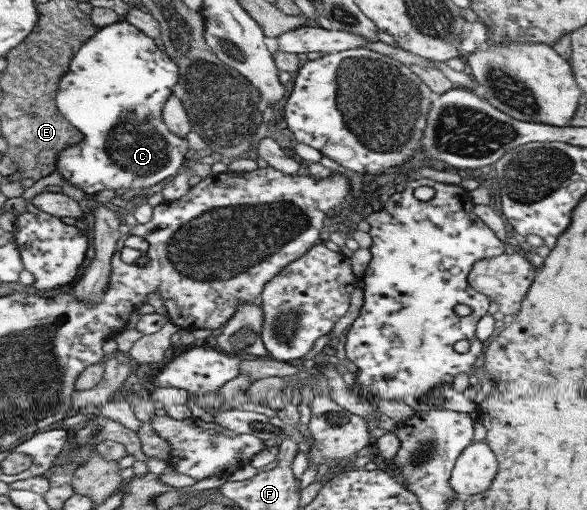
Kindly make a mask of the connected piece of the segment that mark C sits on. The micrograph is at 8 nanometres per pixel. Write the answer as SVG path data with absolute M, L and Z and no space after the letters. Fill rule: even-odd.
M124 18L99 27L72 56L67 72L61 76L55 90L58 112L83 134L80 142L64 147L55 158L55 170L62 178L86 192L132 188L142 190L142 196L172 178L182 166L187 154L186 139L171 133L161 119L164 102L178 80L177 68L164 52L156 47L157 41L144 35Z

